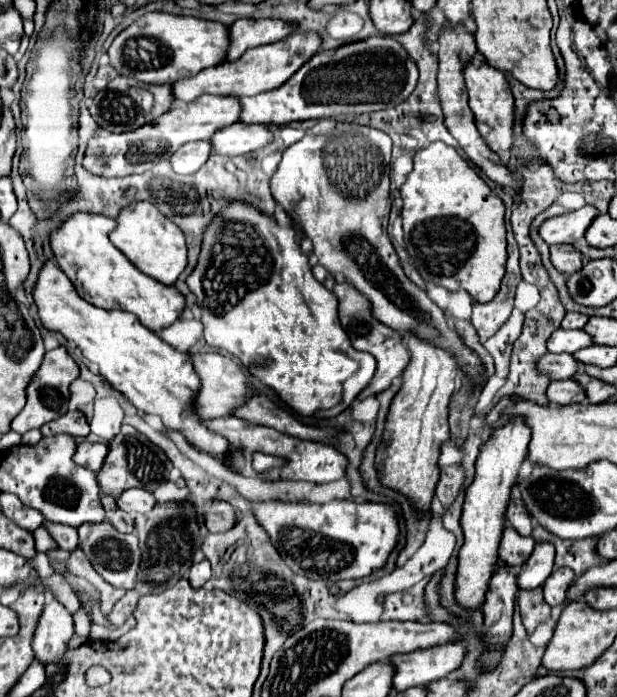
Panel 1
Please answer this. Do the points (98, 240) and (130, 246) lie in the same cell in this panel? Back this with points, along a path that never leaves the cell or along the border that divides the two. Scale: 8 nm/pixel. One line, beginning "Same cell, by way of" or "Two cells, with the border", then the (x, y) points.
Two cells, with the border (116, 220), (117, 227), (109, 234), (110, 241), (114, 244), (114, 247), (117, 247), (124, 253), (142, 273), (166, 285), (174, 286)

